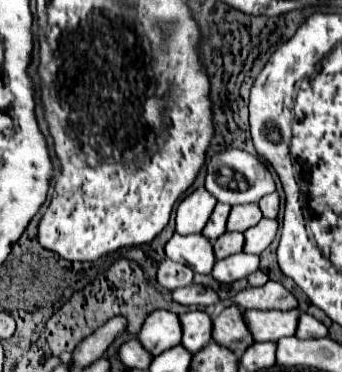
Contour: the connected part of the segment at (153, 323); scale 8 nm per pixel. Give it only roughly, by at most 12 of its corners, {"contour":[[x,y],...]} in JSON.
{"contour":[[161,309],[147,317],[137,339],[161,355],[181,343],[179,317]]}

